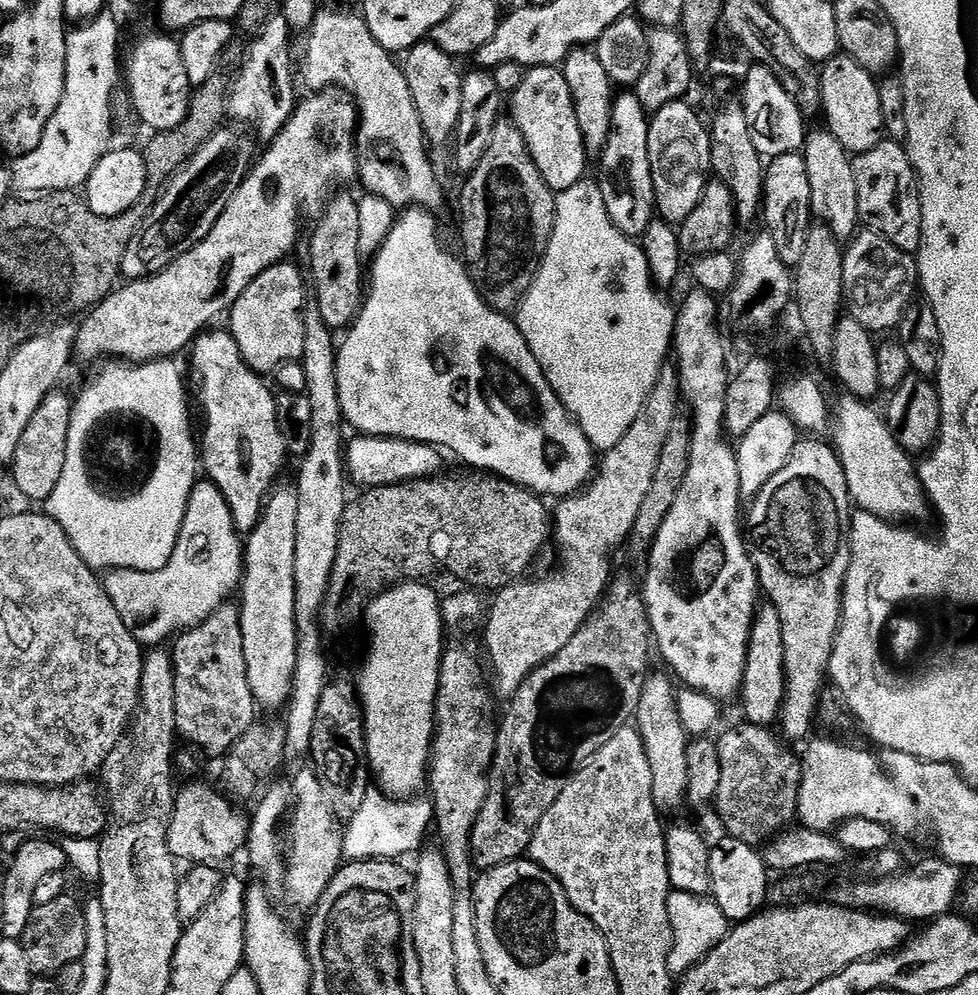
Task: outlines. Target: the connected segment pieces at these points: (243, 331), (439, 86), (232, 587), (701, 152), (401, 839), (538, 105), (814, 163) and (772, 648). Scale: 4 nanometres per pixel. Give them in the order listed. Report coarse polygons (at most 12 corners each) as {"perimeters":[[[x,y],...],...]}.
{"perimeters":[[[266,269],[232,303],[252,371],[304,359],[306,276]],[[431,42],[402,60],[432,146],[453,139],[462,114],[459,63]],[[204,478],[166,566],[102,581],[142,646],[237,595],[241,533]],[[687,99],[651,117],[659,219],[679,226],[713,175],[709,125]],[[369,791],[347,821],[344,860],[415,853],[433,827],[428,798]],[[559,67],[530,68],[510,118],[559,194],[590,163]],[[807,133],[813,217],[848,242],[861,227],[853,157]],[[756,613],[743,719],[772,726],[784,704],[782,618]]]}

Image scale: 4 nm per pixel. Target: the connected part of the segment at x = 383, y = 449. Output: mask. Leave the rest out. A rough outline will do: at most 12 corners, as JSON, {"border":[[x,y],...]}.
{"border":[[387,436],[349,439],[357,489],[426,480],[441,449]]}

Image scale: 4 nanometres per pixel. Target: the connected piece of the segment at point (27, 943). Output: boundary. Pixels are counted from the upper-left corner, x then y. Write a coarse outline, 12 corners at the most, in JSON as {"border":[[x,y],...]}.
{"border":[[81,901],[37,903],[22,943],[30,970],[55,977],[83,961]]}

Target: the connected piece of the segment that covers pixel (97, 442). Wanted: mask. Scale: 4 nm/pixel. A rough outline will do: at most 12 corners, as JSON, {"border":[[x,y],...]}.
{"border":[[132,412],[85,435],[89,487],[134,498],[162,465],[162,439]]}

